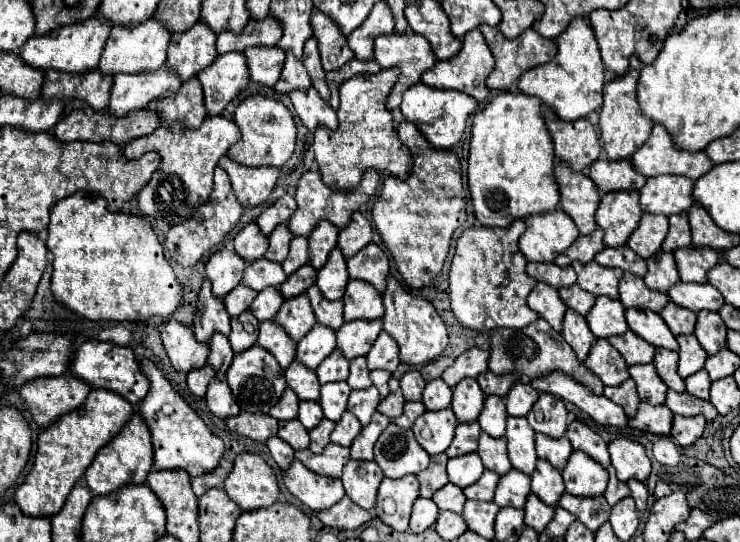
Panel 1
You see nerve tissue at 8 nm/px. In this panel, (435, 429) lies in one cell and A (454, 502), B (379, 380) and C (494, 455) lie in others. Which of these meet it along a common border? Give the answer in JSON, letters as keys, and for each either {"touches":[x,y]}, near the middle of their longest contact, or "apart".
{"A":"apart","B":"apart","C":"apart"}

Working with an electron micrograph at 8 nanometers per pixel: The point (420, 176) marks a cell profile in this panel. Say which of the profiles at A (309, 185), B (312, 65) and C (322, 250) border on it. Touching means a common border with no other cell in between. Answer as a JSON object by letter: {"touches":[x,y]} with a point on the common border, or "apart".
{"A":{"touches":[377,193]},"B":"apart","C":"apart"}

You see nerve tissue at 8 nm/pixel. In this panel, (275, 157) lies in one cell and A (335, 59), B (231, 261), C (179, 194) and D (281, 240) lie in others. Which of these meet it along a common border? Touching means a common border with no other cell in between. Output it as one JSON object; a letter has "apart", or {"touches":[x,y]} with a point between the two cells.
{"A":"apart","B":"apart","C":{"touches":[239,137]},"D":"apart"}

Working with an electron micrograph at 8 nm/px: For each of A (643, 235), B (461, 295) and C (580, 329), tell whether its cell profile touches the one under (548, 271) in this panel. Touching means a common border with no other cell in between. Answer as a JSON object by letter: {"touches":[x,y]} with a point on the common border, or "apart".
{"A":"apart","B":{"touches":[528,274]},"C":"apart"}

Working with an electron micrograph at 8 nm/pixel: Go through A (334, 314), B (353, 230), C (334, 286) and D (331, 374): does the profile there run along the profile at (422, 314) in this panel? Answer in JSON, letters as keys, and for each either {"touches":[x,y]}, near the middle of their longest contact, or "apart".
{"A":"apart","B":"apart","C":"apart","D":"apart"}

